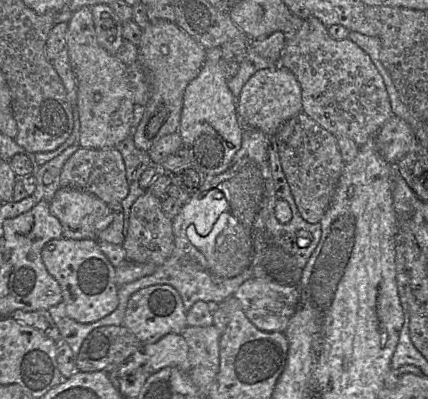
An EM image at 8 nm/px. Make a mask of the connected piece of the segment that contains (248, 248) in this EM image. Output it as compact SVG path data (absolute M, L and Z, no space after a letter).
M257 129L243 130L241 146L234 154L227 169L216 175L205 175L204 182L199 190L182 204L180 211L172 219L173 250L170 257L163 265L158 266L154 273L119 286L117 290L118 305L111 314L93 323L79 323L67 315L63 302L47 310L59 330L61 340L70 346L75 355L85 338L95 328L123 325L129 298L144 287L156 284L172 286L179 293L187 311L197 301L222 303L232 296L242 283L253 277L253 270L257 265L262 264L264 252L268 246L266 239L263 238L262 230L260 230L265 209L268 207L268 216L271 214L274 219L277 219L274 214L277 197L268 163L270 137Z

